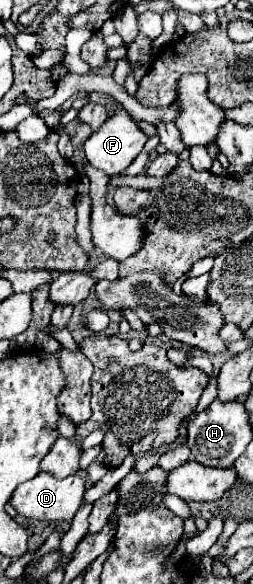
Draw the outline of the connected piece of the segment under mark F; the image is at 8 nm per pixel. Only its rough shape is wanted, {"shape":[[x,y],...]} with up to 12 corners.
{"shape":[[118,106],[86,142],[88,162],[124,172],[148,136]]}

